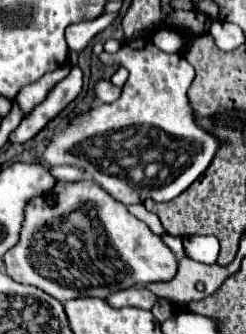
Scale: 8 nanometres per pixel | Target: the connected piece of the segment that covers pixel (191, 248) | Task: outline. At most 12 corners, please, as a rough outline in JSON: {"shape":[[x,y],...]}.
{"shape":[[187,236],[183,248],[189,260],[215,262],[219,242],[213,236]]}

